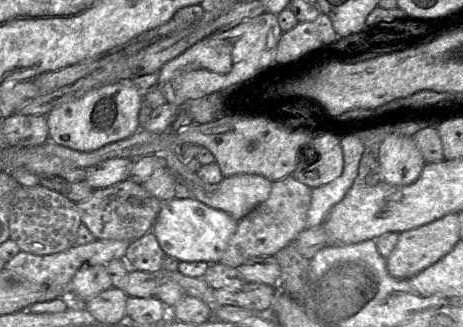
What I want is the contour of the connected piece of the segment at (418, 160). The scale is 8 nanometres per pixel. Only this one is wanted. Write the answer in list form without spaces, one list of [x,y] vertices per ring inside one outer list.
[[[389,135],[377,149],[377,160],[384,182],[394,186],[413,184],[425,166],[425,160],[412,137]]]

